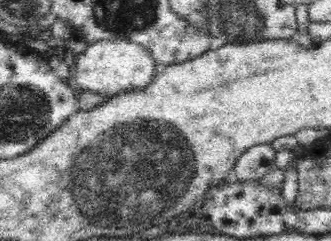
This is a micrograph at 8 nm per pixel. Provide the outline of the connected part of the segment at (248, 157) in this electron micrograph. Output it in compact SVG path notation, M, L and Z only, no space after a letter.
M270 143L254 145L241 155L231 172L231 177L238 181L259 181L262 177L277 169L276 153Z

